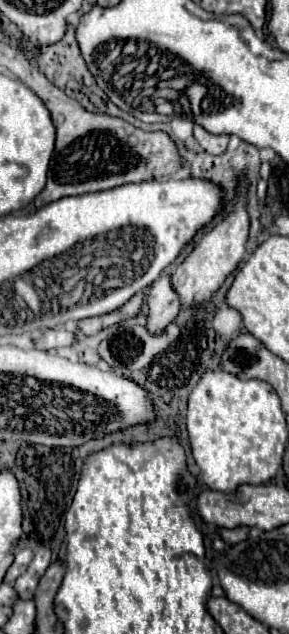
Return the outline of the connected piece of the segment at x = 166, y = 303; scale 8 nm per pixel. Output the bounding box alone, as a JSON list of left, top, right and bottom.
[146,275,180,335]

